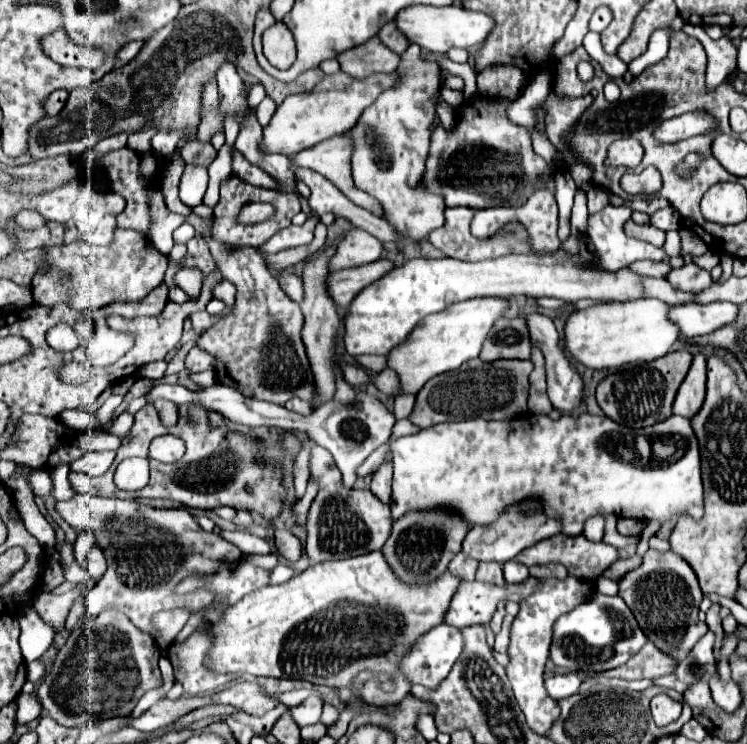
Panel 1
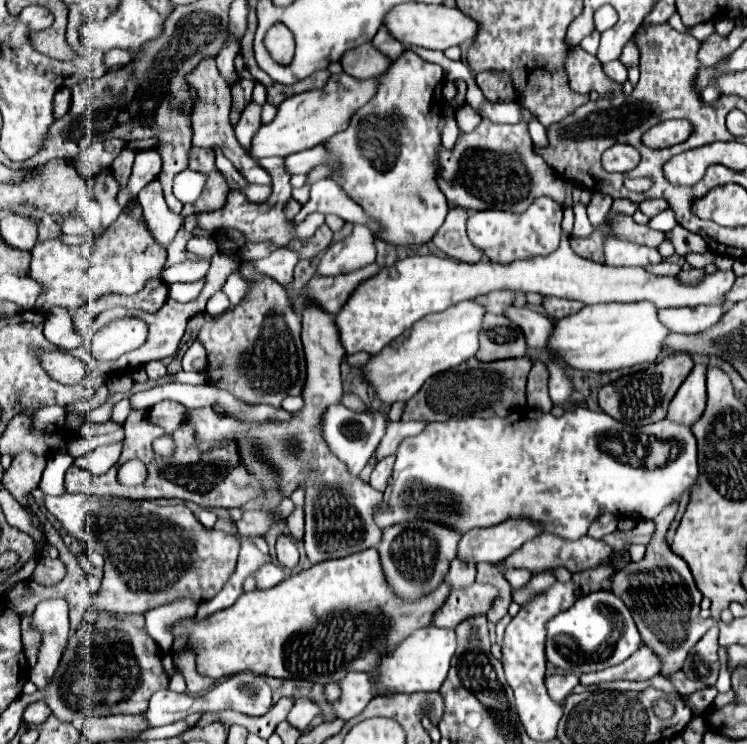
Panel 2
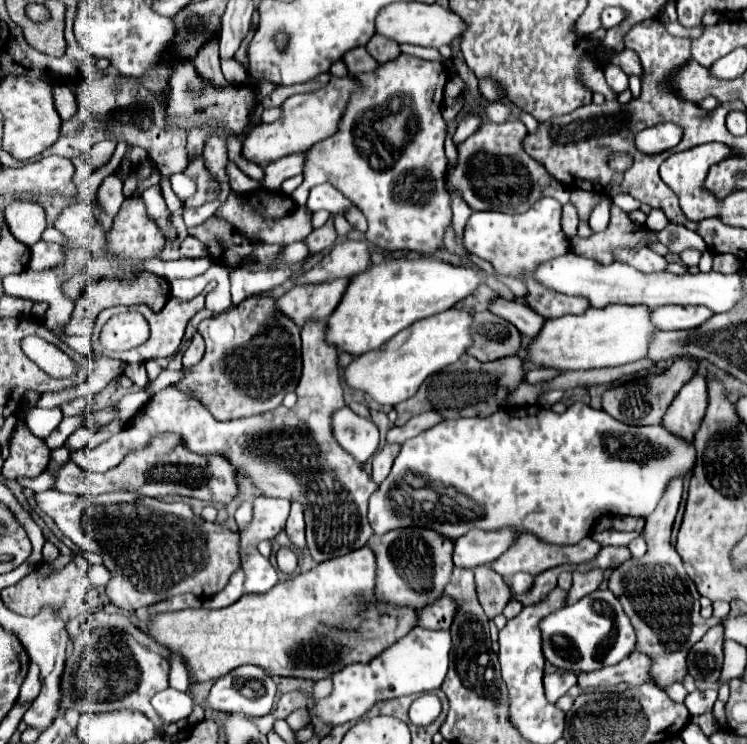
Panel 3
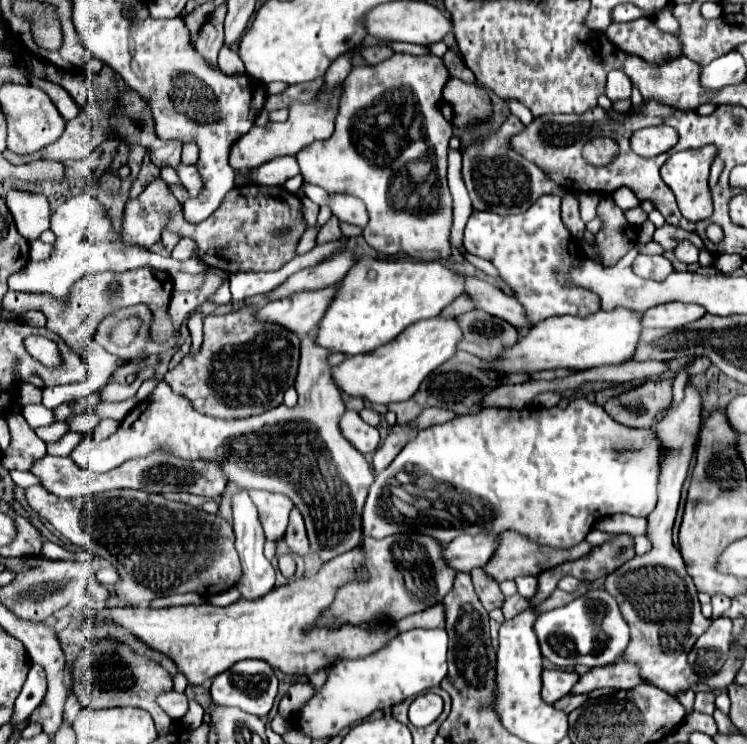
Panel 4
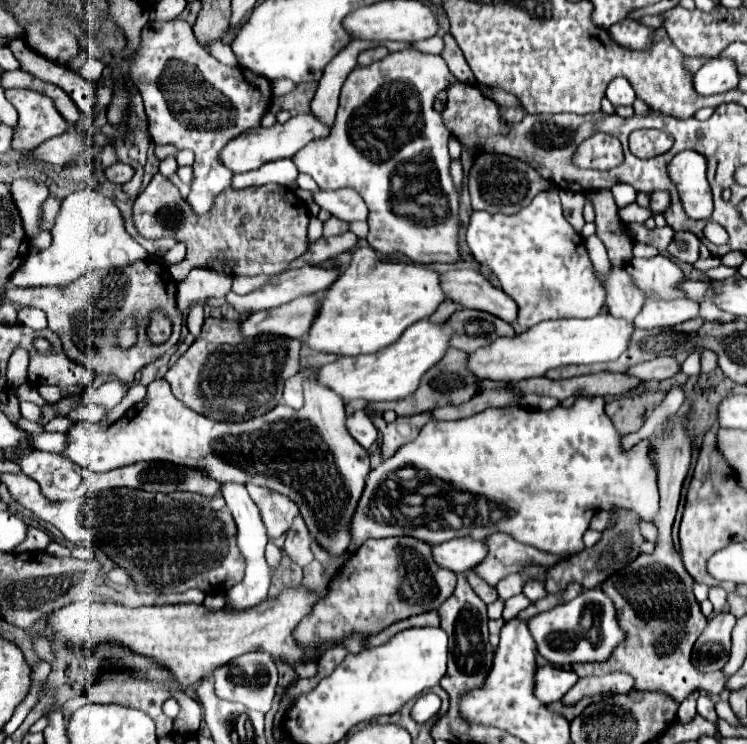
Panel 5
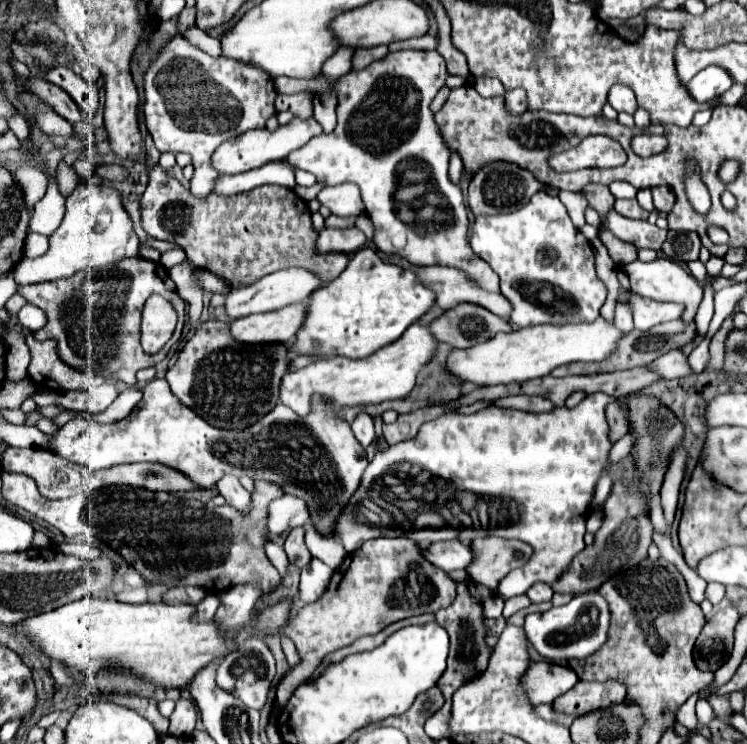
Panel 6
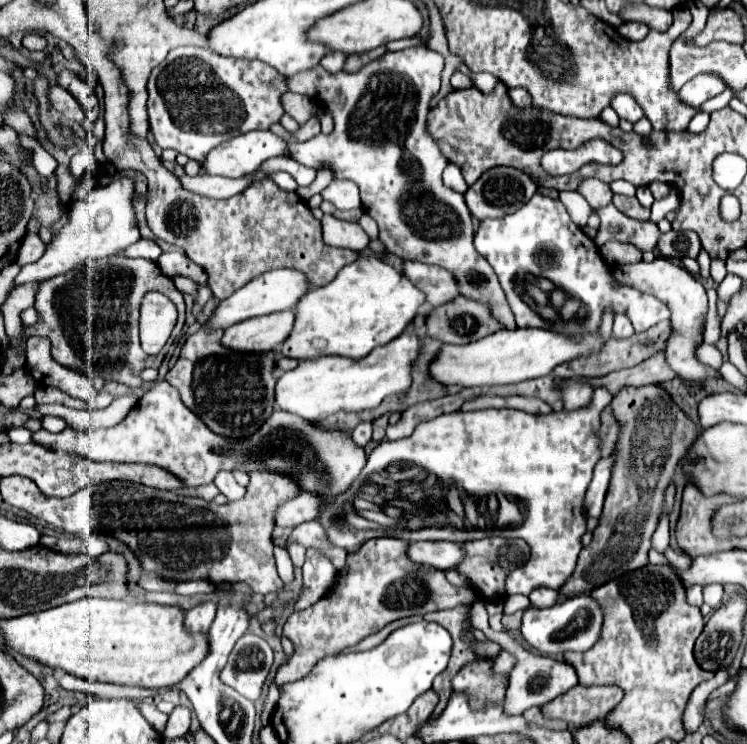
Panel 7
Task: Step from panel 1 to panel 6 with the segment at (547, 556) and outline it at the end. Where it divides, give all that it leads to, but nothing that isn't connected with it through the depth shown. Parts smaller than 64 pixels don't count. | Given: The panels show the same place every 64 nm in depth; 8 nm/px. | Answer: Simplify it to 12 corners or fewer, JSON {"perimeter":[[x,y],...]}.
{"perimeter":[[496,536],[470,544],[468,576],[496,592],[532,556],[520,540]]}

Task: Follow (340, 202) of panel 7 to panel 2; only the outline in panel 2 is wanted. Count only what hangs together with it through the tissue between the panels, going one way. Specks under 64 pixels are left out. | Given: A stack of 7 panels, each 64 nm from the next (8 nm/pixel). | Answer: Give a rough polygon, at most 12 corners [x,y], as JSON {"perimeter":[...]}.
{"perimeter":[[362,224],[322,256],[316,274],[338,276],[376,260]]}

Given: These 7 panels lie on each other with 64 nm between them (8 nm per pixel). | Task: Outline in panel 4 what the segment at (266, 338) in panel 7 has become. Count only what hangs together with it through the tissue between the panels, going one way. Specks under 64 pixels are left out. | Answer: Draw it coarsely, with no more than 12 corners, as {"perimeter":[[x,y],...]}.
{"perimeter":[[336,286],[298,292],[256,312],[298,336],[314,334]]}

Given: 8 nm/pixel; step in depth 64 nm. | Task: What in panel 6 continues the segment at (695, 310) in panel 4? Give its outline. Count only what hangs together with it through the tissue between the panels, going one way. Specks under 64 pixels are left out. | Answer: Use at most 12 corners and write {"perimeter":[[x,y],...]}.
{"perimeter":[[620,292],[634,312],[634,328],[650,330],[656,324],[678,320],[680,304],[656,302]]}

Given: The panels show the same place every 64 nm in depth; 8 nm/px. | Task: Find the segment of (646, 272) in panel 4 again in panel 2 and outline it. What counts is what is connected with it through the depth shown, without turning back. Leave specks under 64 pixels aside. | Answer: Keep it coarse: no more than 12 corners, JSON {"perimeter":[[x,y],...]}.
{"perimeter":[[608,224],[599,226],[606,234],[606,264],[648,266],[660,264],[656,248],[620,242]]}

